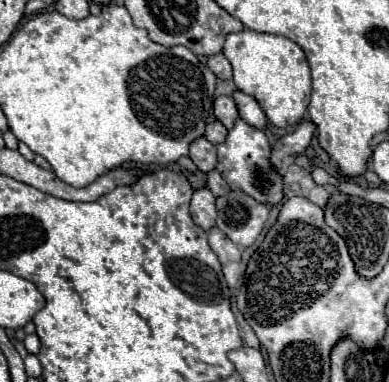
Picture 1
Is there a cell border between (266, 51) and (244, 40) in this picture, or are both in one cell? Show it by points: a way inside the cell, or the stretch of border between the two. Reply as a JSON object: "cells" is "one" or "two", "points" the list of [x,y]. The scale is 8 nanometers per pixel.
{"cells":"one","points":[[255,42]]}

